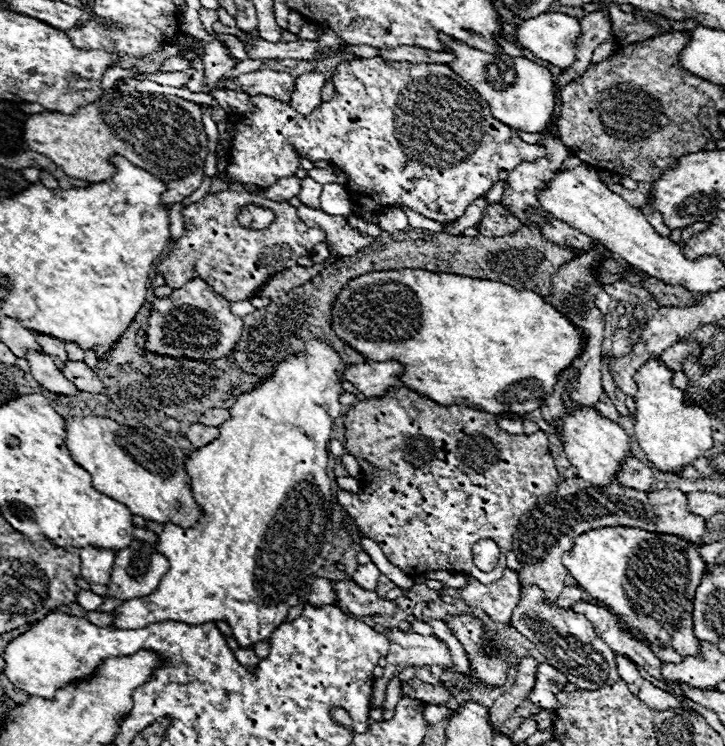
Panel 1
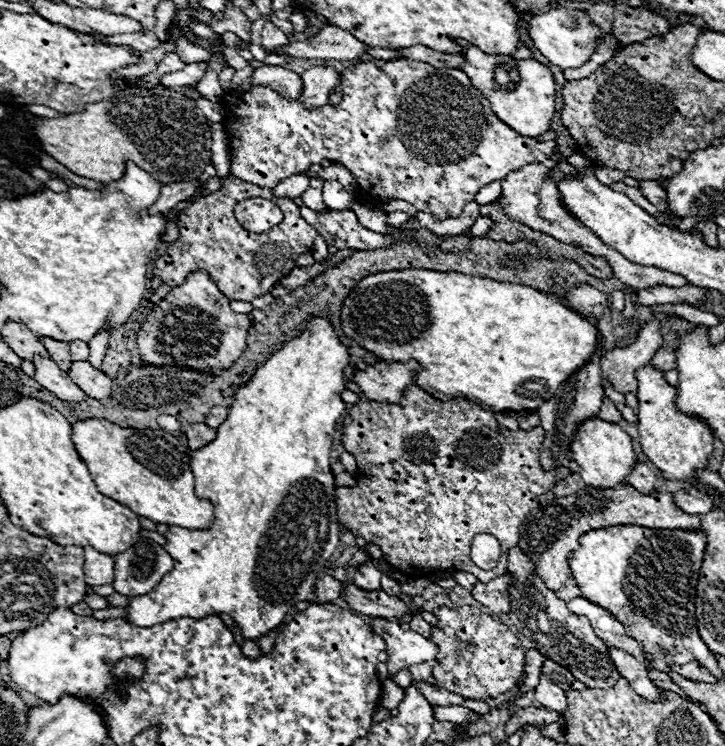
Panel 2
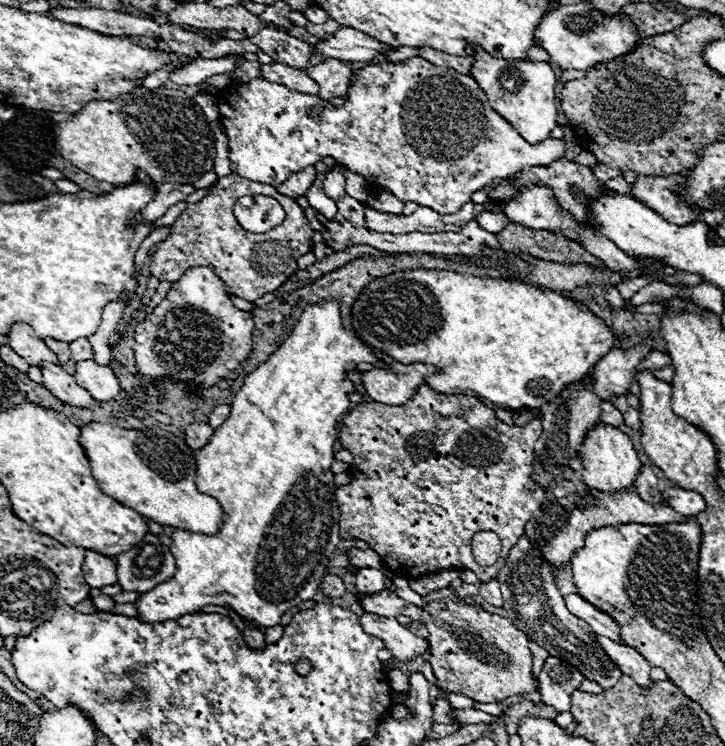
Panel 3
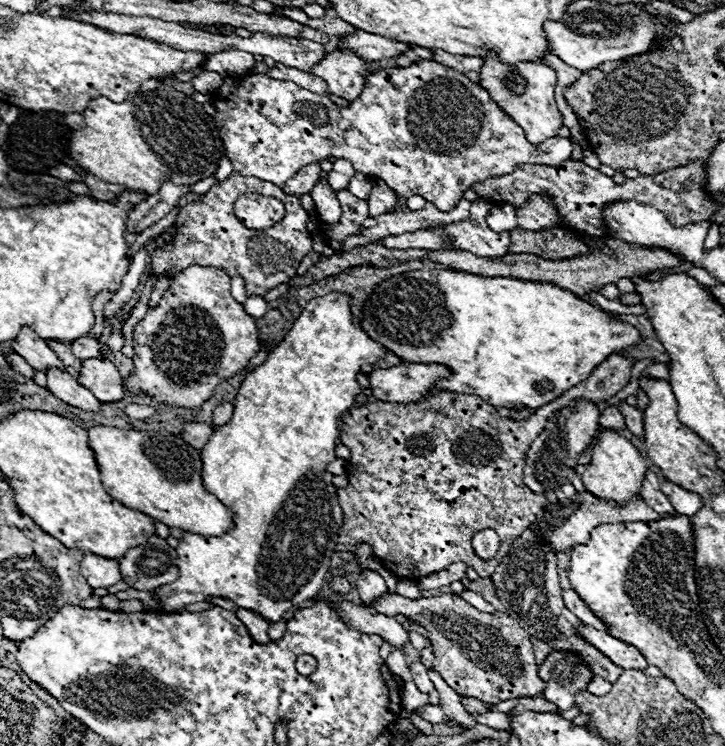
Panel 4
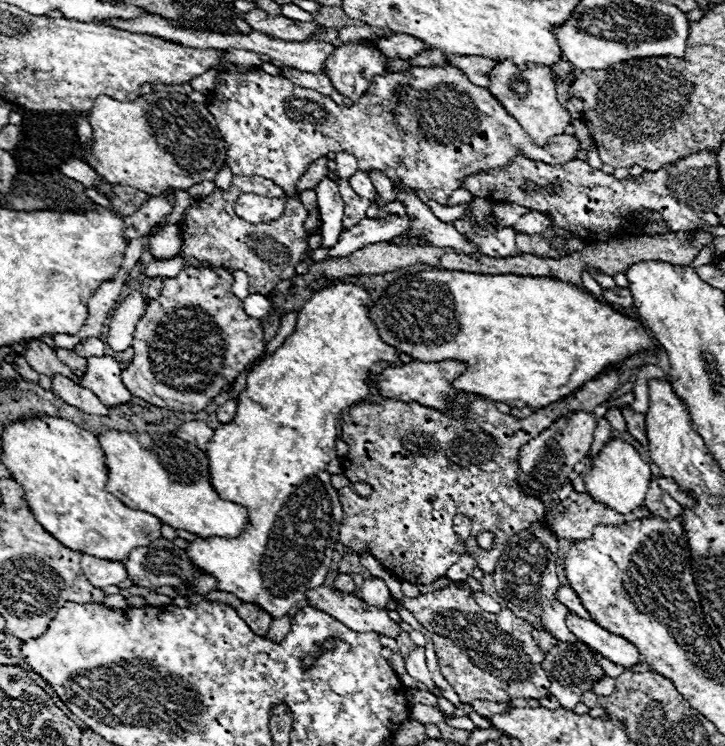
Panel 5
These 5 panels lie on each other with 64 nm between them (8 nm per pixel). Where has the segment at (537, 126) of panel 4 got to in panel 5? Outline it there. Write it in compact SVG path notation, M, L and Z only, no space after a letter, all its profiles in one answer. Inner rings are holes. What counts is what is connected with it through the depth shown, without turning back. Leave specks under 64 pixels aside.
M500 60L488 72L488 78L490 78L488 90L504 106L504 110L508 110L508 114L512 114L512 118L520 122L520 126L526 130L526 134L532 138L536 146L544 146L550 136L562 134L564 128L568 126L570 114L556 100L556 82L550 66L530 64L526 68L518 68L512 62Z

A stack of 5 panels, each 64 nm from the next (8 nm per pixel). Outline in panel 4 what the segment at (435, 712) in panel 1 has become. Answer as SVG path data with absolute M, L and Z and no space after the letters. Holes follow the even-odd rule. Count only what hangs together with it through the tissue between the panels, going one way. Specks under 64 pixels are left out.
M482 712L482 714L470 714L478 724L486 724L490 728L498 728L498 724L508 724L508 716L502 712Z

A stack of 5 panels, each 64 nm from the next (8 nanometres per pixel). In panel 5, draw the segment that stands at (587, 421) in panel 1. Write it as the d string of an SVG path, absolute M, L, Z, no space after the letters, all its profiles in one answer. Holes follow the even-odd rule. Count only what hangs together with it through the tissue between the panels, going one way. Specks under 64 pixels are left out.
M608 438L598 456L592 460L592 470L584 474L586 492L596 500L606 504L608 508L626 514L636 506L644 504L644 494L650 482L650 466L642 460L638 450L620 438Z

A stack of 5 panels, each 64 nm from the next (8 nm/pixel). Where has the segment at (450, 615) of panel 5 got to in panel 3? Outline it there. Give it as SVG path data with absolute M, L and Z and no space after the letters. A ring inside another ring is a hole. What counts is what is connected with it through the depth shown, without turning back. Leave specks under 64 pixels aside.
M382 590L378 594L358 594L358 604L364 612L378 616L410 616L426 624L432 646L432 670L438 684L450 692L464 694L476 702L498 702L502 698L538 690L538 682L532 678L532 654L528 638L506 618L490 614L482 608L466 602L432 602L418 608L404 602L394 592Z

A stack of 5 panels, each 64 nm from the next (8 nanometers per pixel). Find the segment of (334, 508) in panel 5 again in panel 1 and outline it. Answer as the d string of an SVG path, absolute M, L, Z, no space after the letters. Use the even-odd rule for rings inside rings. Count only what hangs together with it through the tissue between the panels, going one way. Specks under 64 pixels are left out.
M310 340L310 342L306 342L306 350L302 352L302 356L292 356L292 358L276 364L272 378L262 382L258 386L258 390L242 394L236 400L236 404L230 408L230 420L226 420L220 426L220 436L214 442L210 442L208 446L194 450L186 460L186 472L190 476L190 490L192 490L196 504L202 508L202 518L196 524L192 524L190 528L182 528L172 522L164 524L164 530L158 534L156 550L168 558L170 568L162 576L162 580L158 582L158 588L150 596L126 600L114 610L114 620L112 620L114 628L144 628L154 622L168 622L168 620L198 626L198 624L206 624L206 622L224 620L232 628L232 636L236 638L238 646L248 648L248 646L254 646L256 642L268 640L270 634L286 620L288 610L292 606L300 604L300 600L308 592L310 582L314 582L314 578L316 578L314 576L316 570L320 570L324 566L324 562L334 546L334 528L336 526L330 520L332 506L326 506L326 504L332 504L330 502L332 500L330 478L326 476L326 466L328 466L328 440L332 434L332 422L340 416L340 402L338 402L338 396L342 394L340 376L338 376L340 368L342 368L342 362L328 344L324 344L320 340Z

